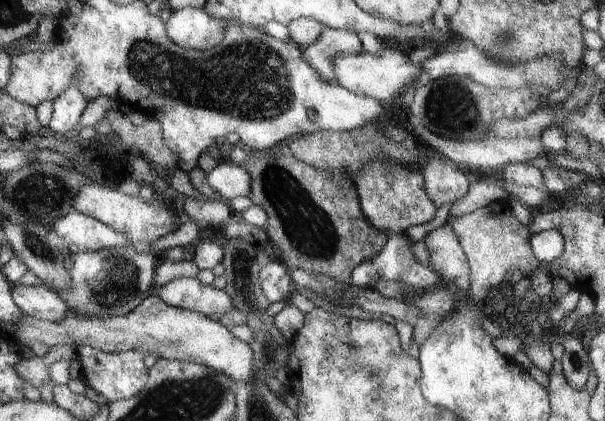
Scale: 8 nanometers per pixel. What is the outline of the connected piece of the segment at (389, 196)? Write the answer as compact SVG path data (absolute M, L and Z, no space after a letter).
M367 162L355 176L353 186L359 194L359 206L363 216L371 226L387 236L403 234L407 228L421 226L423 222L431 222L437 206L427 198L423 188L423 174L411 166L397 166L385 162Z

